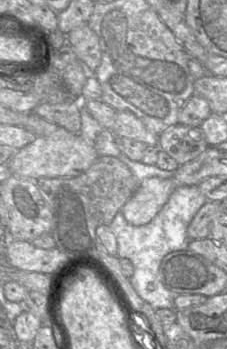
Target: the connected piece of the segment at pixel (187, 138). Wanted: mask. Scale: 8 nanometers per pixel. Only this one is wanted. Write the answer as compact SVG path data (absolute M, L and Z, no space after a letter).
M177 124L159 136L159 149L169 154L179 165L197 158L208 147L200 127Z

